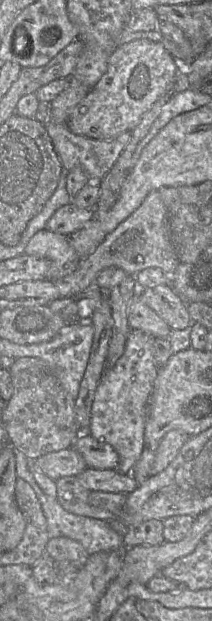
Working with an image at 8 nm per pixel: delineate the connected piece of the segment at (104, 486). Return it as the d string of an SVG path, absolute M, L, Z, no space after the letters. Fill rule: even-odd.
M86 468L79 476L80 483L89 491L109 493L131 493L137 483L132 475L123 474L117 469Z

